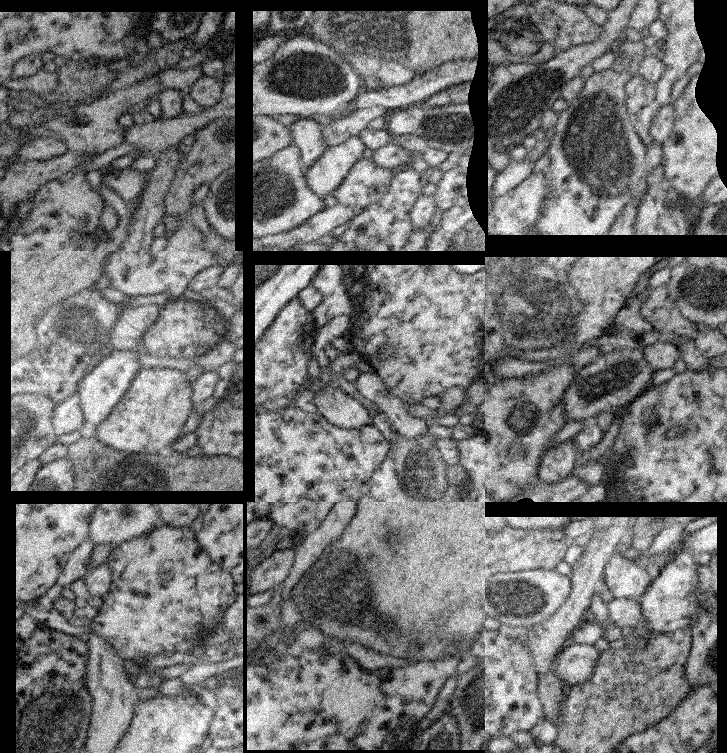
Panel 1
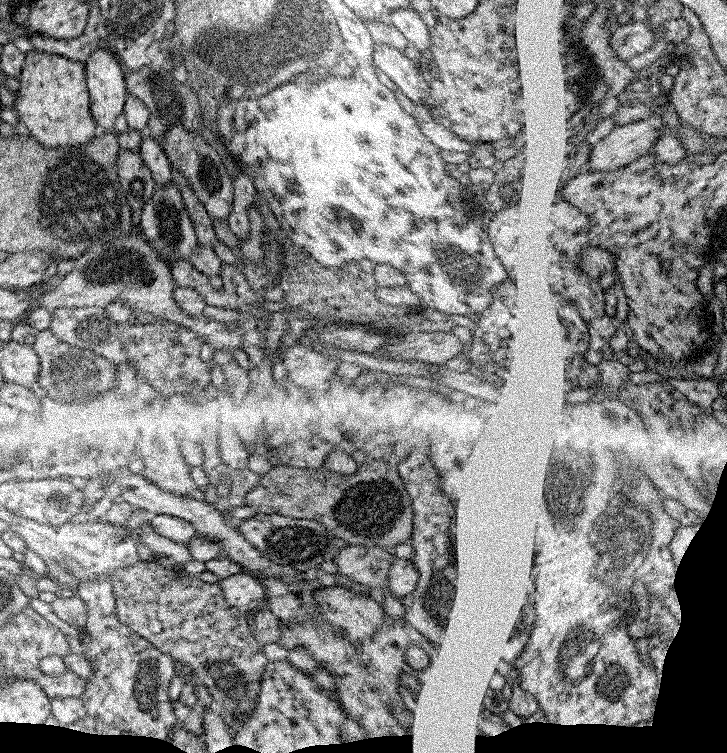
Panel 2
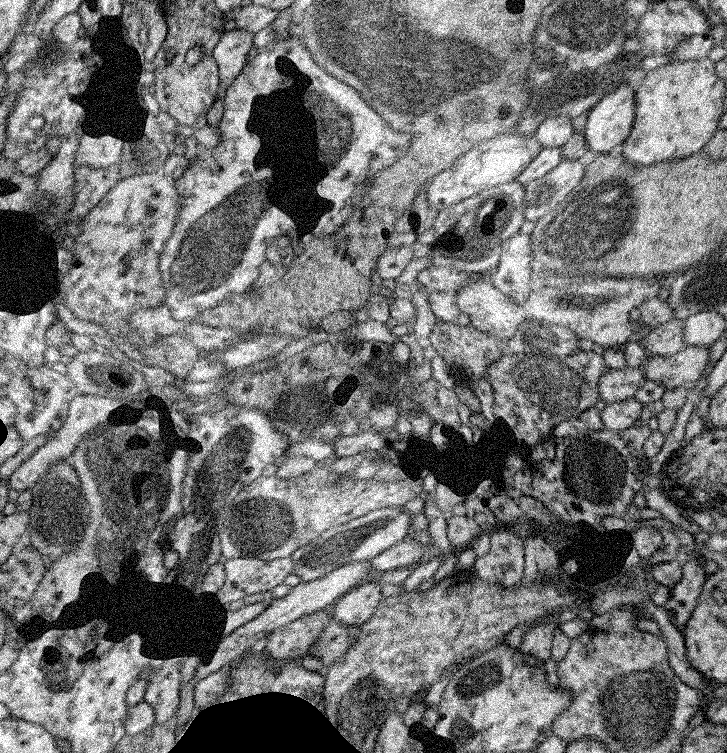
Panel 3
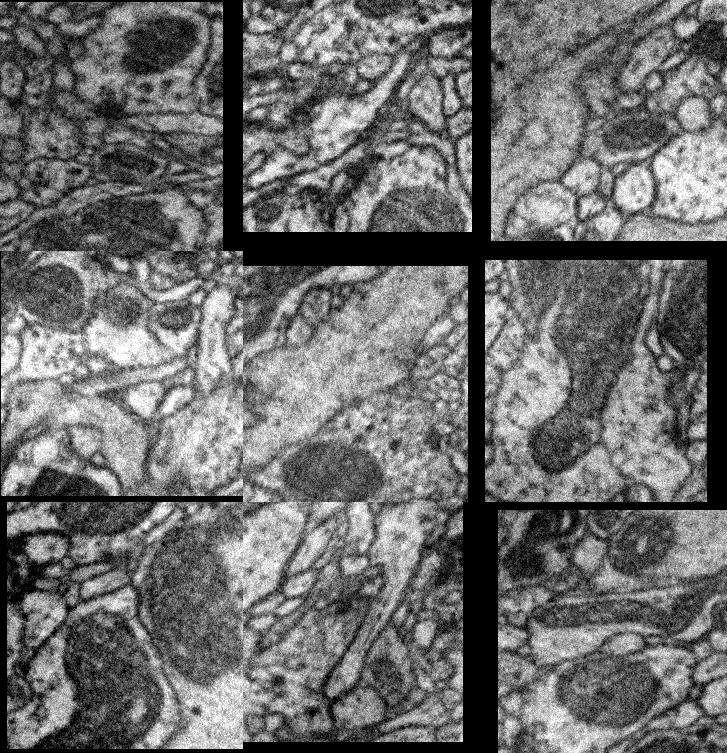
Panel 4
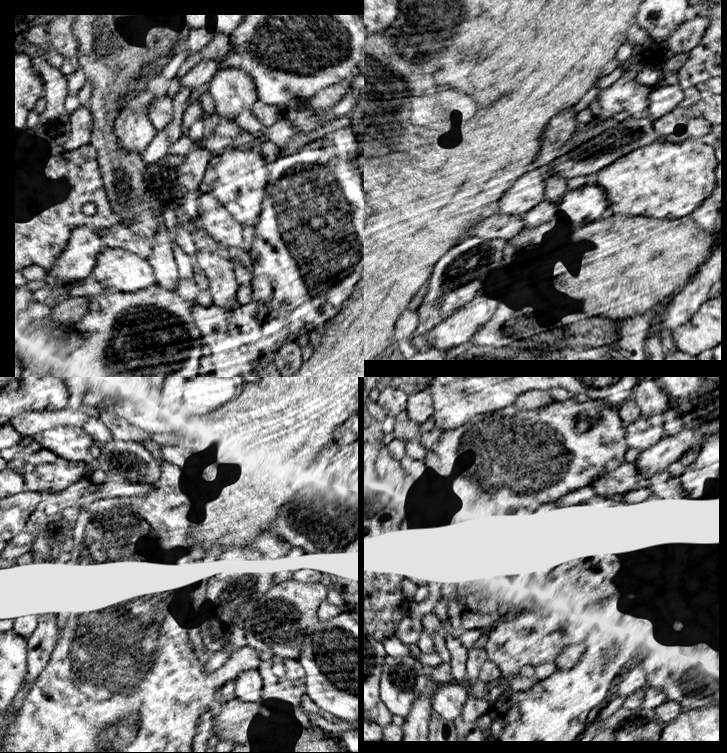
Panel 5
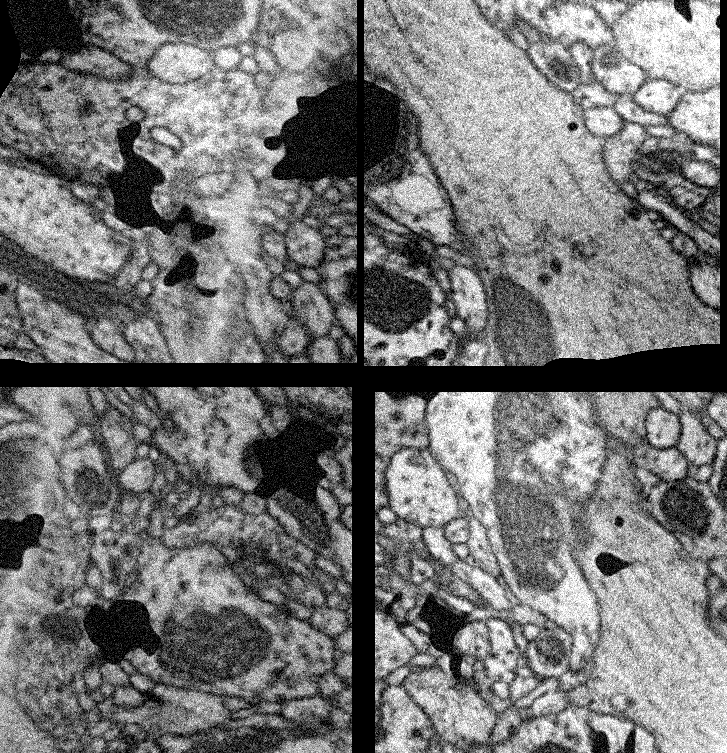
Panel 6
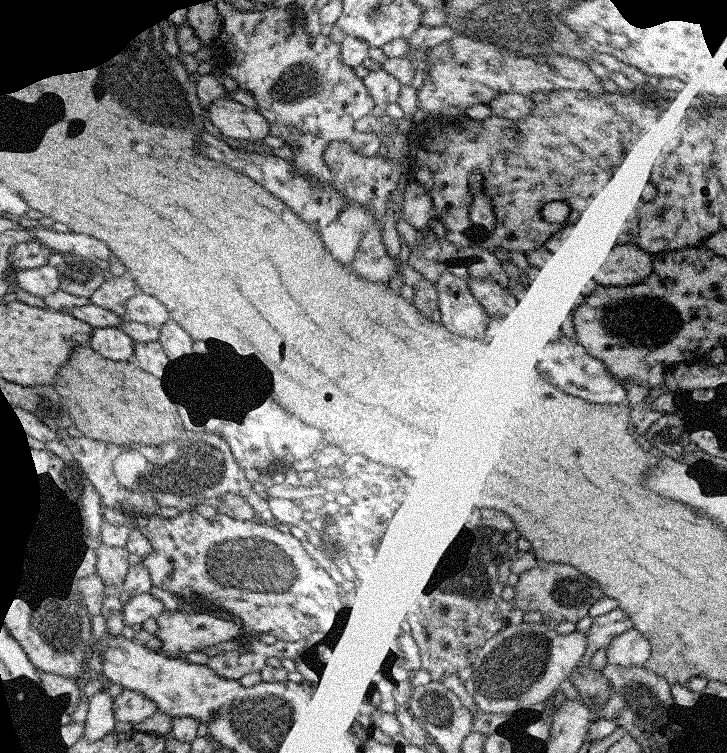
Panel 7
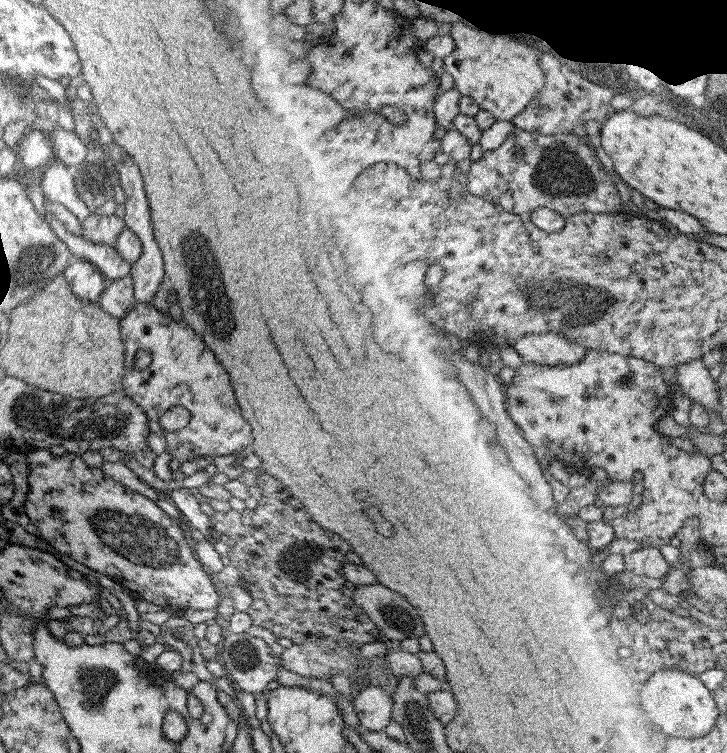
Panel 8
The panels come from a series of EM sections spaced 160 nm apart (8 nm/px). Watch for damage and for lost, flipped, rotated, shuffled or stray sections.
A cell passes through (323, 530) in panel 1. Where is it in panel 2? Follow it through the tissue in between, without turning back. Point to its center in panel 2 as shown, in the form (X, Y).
(360, 176)

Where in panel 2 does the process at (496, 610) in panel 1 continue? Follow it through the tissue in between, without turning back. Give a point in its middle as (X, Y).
(302, 544)

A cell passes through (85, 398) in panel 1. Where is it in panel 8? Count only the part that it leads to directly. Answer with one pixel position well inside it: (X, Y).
(83, 279)

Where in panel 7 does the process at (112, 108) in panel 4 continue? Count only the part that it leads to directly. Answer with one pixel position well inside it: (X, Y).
(681, 313)

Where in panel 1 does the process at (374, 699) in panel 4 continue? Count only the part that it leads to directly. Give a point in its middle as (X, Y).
(342, 410)

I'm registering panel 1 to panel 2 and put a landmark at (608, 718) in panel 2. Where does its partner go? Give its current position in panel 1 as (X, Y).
(490, 471)

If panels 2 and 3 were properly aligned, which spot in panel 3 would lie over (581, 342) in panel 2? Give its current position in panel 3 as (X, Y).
(105, 333)

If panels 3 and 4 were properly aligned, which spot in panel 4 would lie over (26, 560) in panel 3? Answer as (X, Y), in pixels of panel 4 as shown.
(502, 345)

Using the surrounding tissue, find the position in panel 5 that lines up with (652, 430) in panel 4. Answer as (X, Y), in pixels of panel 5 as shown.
(176, 738)

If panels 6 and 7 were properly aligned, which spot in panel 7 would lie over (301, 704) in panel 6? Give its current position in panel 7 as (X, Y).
(156, 515)

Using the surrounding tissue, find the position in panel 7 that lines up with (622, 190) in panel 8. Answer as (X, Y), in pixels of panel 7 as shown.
(599, 71)

